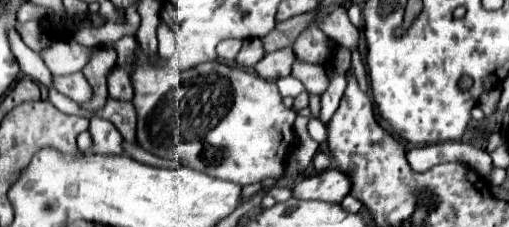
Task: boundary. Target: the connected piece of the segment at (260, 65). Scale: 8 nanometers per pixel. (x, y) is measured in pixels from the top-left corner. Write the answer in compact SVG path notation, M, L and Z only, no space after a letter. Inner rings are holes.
M280 49L278 53L266 53L262 57L262 61L256 63L254 71L264 77L264 79L280 79L280 77L288 77L290 75L290 69L296 61L296 55L294 55L294 49Z

